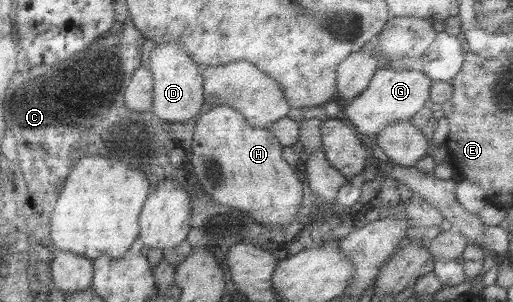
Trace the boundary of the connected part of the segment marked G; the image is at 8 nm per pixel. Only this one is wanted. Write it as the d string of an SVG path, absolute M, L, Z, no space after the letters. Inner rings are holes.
M381 64L371 76L367 87L352 100L341 105L341 117L348 122L357 134L366 135L372 142L379 131L390 123L412 119L423 108L428 99L432 81L419 69L394 69Z

